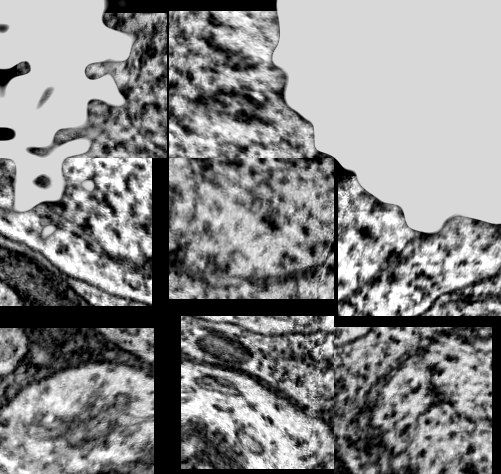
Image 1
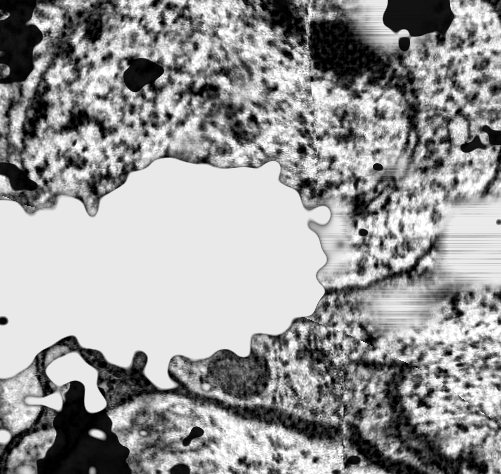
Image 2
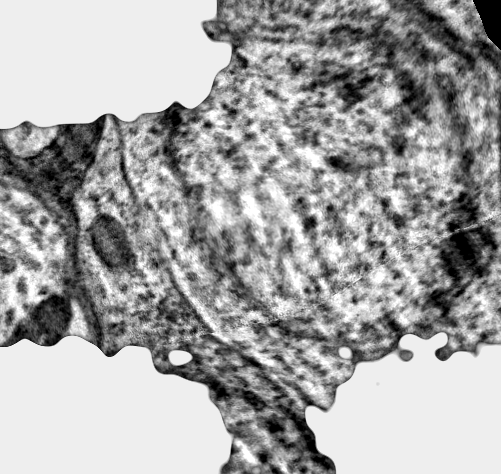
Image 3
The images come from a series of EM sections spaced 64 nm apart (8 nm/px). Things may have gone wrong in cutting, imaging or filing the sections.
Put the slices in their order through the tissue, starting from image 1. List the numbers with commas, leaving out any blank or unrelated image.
1, 2, 3

